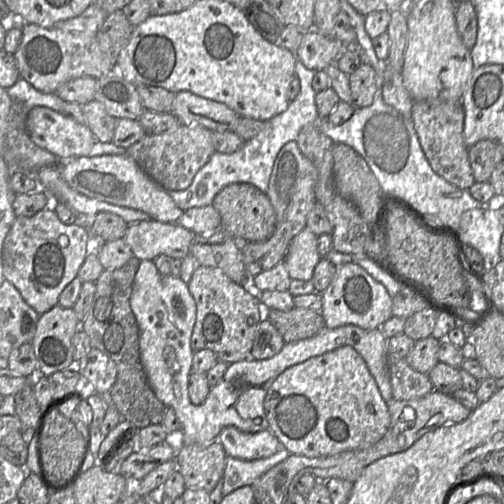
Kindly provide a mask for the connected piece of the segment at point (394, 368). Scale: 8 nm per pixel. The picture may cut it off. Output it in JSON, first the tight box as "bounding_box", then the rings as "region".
{"bounding_box":[388,353,433,401],"region":[[[388,353],[392,398],[398,401],[414,400],[433,391],[428,374],[420,373],[409,366],[405,358]]]}

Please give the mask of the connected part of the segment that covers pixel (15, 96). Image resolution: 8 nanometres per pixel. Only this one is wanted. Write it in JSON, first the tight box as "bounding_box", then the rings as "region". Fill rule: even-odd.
{"bounding_box":[6,78,65,113],"region":[[[19,78],[6,90],[12,101],[22,102],[27,110],[35,106],[45,106],[60,113],[64,110],[65,101],[63,99],[55,93],[44,93],[37,90],[23,78]]]}

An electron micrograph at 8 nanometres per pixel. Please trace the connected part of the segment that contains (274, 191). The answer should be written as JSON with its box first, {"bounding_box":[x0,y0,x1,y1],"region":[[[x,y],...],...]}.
{"bounding_box":[242,141,317,282],"region":[[[290,141],[280,149],[273,165],[266,193],[276,215],[275,231],[265,241],[248,242],[242,251],[250,282],[259,273],[270,270],[284,261],[292,240],[306,227],[307,215],[317,203],[314,192],[317,179],[317,169],[302,154],[296,141]]]}

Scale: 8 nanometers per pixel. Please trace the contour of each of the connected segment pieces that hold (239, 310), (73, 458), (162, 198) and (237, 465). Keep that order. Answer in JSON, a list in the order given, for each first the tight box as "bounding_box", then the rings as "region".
[{"bounding_box":[188,265,265,364],"region":[[[199,265],[193,272],[188,288],[196,303],[192,350],[210,349],[217,355],[218,361],[227,364],[249,358],[256,331],[265,317],[259,294],[250,284],[237,284],[222,270],[205,265]]]},{"bounding_box":[39,408,86,484],"region":[[[59,408],[46,418],[39,436],[42,475],[54,484],[72,476],[86,450],[86,438],[64,417]]]},{"bounding_box":[60,154,184,223],"region":[[[128,154],[73,158],[61,161],[60,168],[65,182],[89,198],[139,210],[165,223],[175,223],[184,213],[169,192],[150,178]]]},{"bounding_box":[222,448,289,497],"region":[[[283,448],[272,456],[256,460],[241,460],[227,456],[223,475],[222,497],[226,497],[240,487],[252,486],[259,477],[287,459],[289,455],[289,451]]]}]

